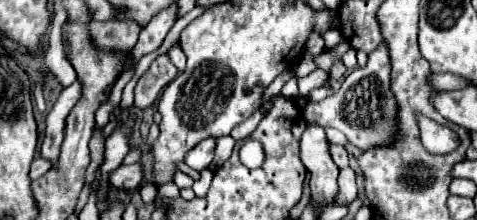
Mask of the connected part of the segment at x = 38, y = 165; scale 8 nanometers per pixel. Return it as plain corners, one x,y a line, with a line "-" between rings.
34,158
32,166
30,166
30,178
40,178
44,176
48,170
52,168
52,164
48,160
42,160
42,158

